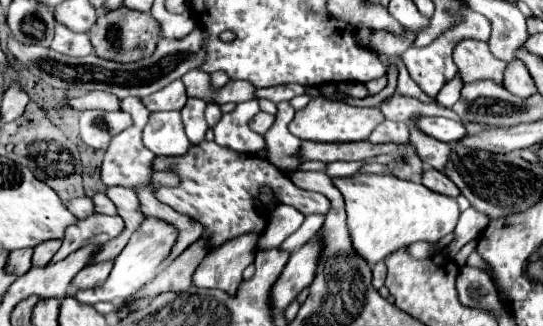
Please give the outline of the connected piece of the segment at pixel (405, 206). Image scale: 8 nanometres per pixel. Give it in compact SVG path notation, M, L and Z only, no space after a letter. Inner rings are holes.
M355 174L353 178L335 178L333 184L337 184L345 196L347 228L353 248L369 264L385 260L391 252L413 242L441 240L453 232L459 218L459 208L453 198L391 174Z

